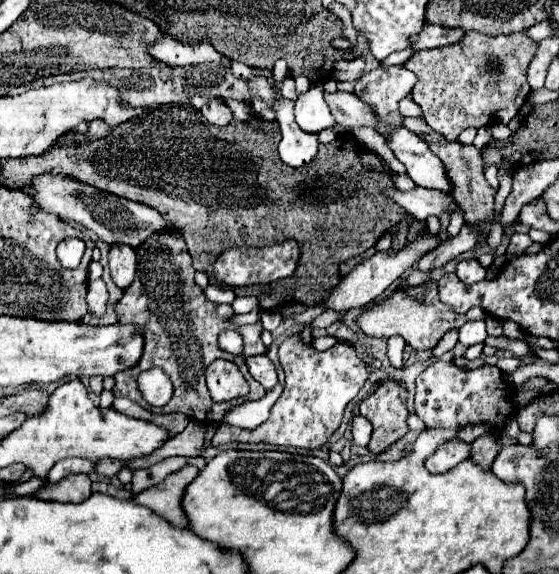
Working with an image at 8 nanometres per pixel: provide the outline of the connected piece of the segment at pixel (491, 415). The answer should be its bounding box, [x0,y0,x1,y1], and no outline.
[415,361,515,429]

